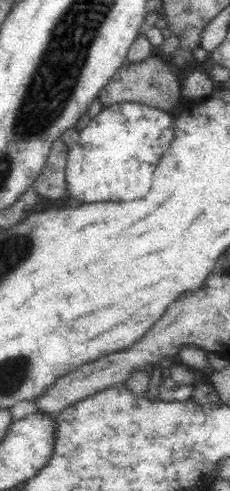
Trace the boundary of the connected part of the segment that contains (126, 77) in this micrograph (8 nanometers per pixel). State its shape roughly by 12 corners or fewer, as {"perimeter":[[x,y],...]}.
{"perimeter":[[158,56],[127,63],[97,98],[103,110],[121,101],[172,115],[178,75]]}

